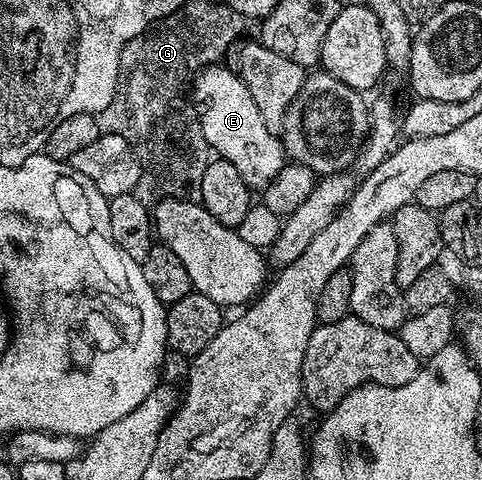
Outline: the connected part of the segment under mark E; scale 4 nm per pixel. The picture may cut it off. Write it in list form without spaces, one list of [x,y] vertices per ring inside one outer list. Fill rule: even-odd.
[[[225,66],[203,68],[192,81],[192,104],[203,141],[210,143],[221,159],[232,162],[251,189],[261,190],[273,182],[288,162],[286,150],[279,133],[268,130],[252,94],[248,94],[244,82],[233,70]]]

